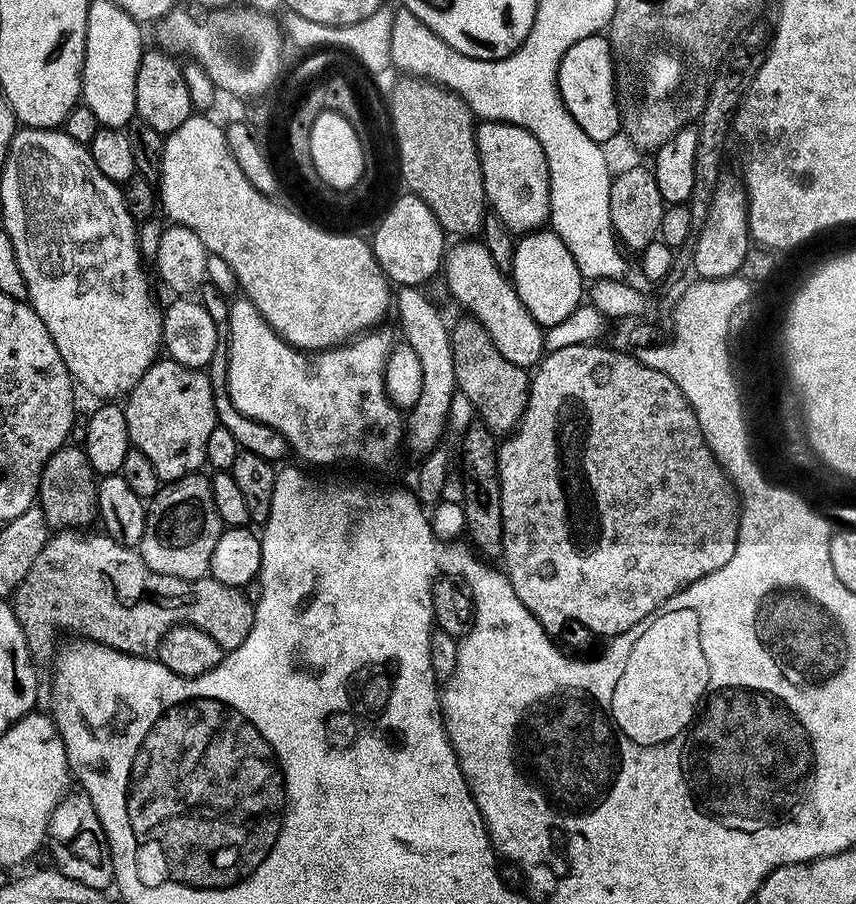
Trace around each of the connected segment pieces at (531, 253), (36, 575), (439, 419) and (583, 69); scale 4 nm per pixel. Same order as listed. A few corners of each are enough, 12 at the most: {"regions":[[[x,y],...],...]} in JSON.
{"regions":[[[551,230],[516,240],[510,273],[541,328],[586,296],[570,250]],[[57,531],[14,593],[33,661],[68,631],[151,657],[179,624],[225,650],[241,589],[146,566],[103,531]],[[415,285],[394,296],[422,367],[406,444],[424,456],[447,431],[457,386],[448,324]],[[607,35],[570,46],[556,74],[594,143],[621,131]]]}

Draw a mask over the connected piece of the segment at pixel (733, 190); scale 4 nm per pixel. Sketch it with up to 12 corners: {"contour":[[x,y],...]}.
{"contour":[[736,176],[717,182],[695,237],[699,279],[725,279],[750,251],[748,195]]}

